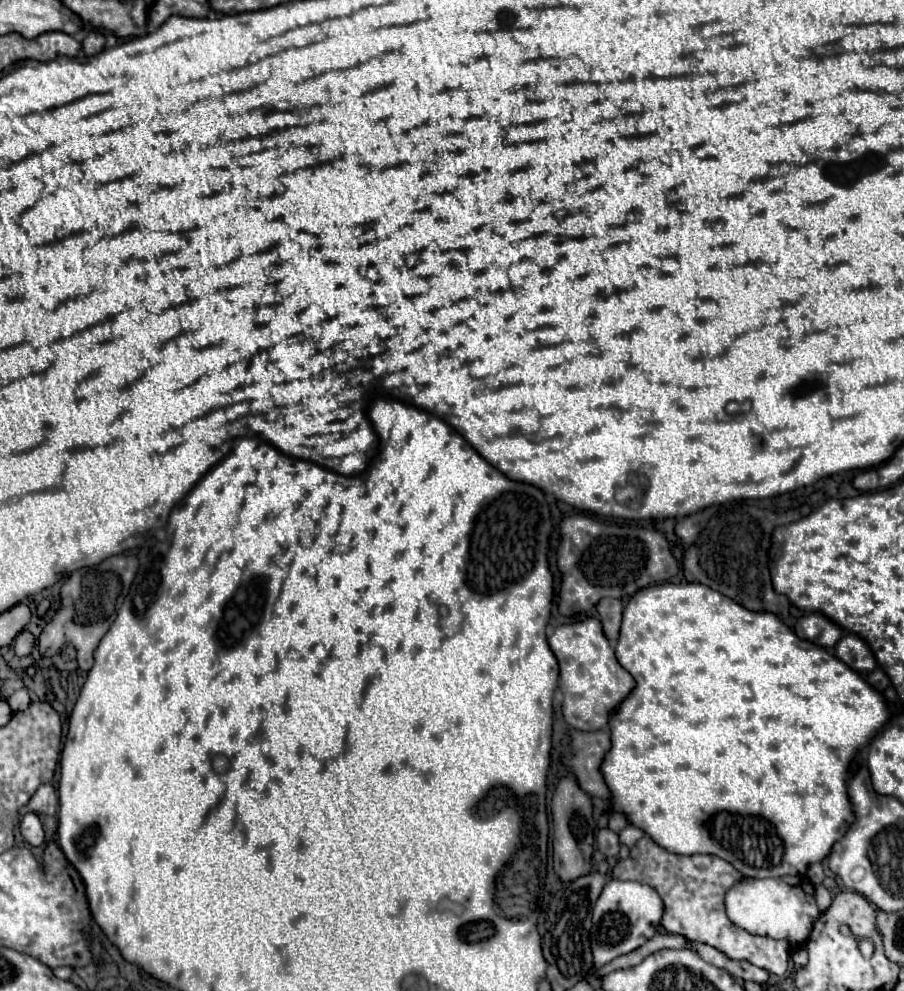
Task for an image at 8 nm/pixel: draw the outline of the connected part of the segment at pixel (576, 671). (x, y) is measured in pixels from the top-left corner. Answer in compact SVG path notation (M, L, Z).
M586 617L576 623L560 625L548 637L548 645L560 665L560 691L564 695L564 721L578 731L598 731L608 723L608 715L634 689L632 675L620 667L614 649L602 633L596 617Z

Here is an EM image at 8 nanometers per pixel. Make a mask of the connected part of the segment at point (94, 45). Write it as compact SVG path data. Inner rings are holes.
M90 31L86 35L86 39L82 41L82 49L86 55L98 55L104 49L104 43L106 43L106 39L100 31Z

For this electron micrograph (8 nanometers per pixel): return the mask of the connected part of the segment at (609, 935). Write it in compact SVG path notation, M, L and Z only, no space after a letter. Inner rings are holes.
M622 879L608 881L606 887L602 889L602 895L596 901L594 917L592 917L594 925L590 933L590 943L592 943L594 967L600 969L612 959L642 947L648 939L652 939L660 931L662 913L664 913L664 905L660 895L646 883L622 881ZM618 905L620 905L620 913L618 913Z

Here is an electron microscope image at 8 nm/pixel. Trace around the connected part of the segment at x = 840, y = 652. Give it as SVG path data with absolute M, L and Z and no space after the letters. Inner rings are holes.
M856 635L842 637L842 641L838 641L838 645L834 647L834 655L842 663L850 665L850 669L854 669L856 673L870 673L876 667L876 659L872 657L870 649Z

